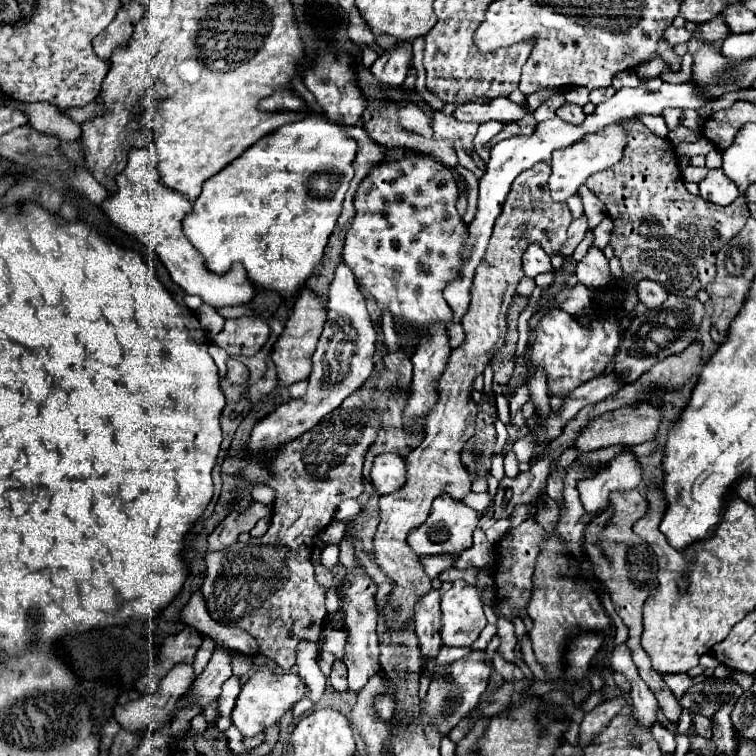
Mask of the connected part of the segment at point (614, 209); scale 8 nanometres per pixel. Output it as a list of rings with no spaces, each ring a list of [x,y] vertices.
[[[639,120],[619,124],[627,126],[627,146],[623,148],[623,158],[615,166],[587,178],[585,184],[605,204],[605,214],[613,220],[609,246],[613,248],[615,258],[619,258],[621,262],[623,278],[627,278],[627,282],[649,278],[655,282],[663,282],[669,294],[697,296],[697,292],[715,278],[715,258],[719,248],[723,248],[735,234],[739,234],[739,230],[749,220],[747,202],[743,196],[739,196],[731,206],[723,208],[705,202],[701,196],[691,196],[685,190],[673,144],[667,138],[655,136]]]

